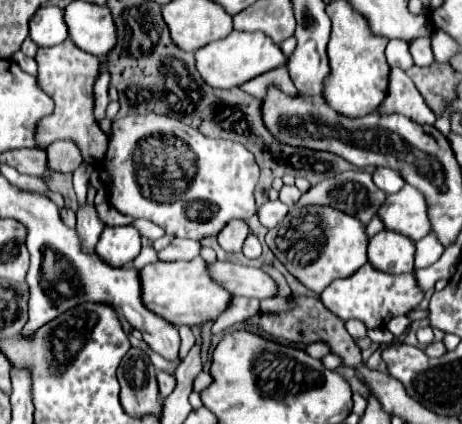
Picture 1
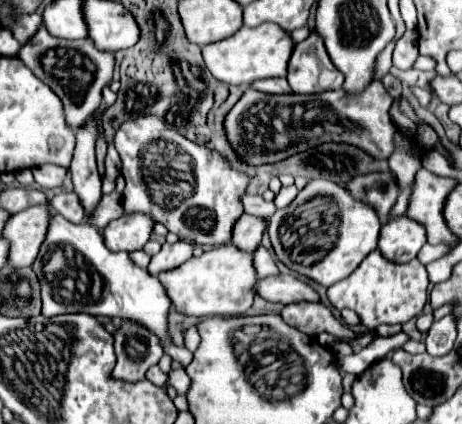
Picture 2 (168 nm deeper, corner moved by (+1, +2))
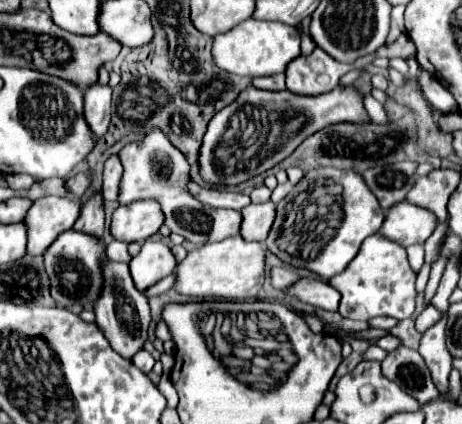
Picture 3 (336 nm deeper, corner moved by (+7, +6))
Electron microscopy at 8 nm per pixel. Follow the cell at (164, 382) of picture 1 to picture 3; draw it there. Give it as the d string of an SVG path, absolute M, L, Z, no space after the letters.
M140 350L138 354L134 354L134 356L132 356L132 362L134 362L144 374L148 374L148 372L152 370L152 366L154 366L154 358L152 358L146 350Z

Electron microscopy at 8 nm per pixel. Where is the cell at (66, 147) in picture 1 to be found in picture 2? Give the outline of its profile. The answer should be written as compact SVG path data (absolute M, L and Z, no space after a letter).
M44 164L44 166L36 166L32 168L32 174L34 174L34 180L42 186L42 188L48 188L48 190L56 190L64 176L66 176L66 168L64 166L58 166L58 164Z

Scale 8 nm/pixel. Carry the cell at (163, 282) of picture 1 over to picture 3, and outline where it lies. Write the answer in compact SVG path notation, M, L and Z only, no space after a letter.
M240 234L216 244L194 248L176 268L176 290L194 300L256 300L264 284L266 248L262 242L246 242Z

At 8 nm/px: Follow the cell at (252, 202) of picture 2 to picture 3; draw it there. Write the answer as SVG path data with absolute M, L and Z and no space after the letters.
M188 180L188 192L196 198L196 200L200 200L200 202L204 202L204 204L208 204L208 206L212 206L212 208L236 208L236 210L242 210L244 206L248 206L250 204L250 196L246 196L246 194L236 194L236 192L226 192L226 190L222 190L222 188L206 188L206 186L198 186L196 182L192 182L192 180Z

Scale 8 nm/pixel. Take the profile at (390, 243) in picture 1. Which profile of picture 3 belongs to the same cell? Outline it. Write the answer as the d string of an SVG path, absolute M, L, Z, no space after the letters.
M408 200L398 202L388 210L380 234L400 242L402 246L424 244L436 228L436 214L426 208L414 206Z

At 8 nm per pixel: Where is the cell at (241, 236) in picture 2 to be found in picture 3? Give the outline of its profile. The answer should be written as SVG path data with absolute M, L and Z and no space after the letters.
M264 202L264 204L250 204L242 210L242 228L240 228L240 234L246 238L246 240L256 240L256 242L264 242L270 228L272 228L272 222L274 222L274 216L276 216L276 204L274 202Z

